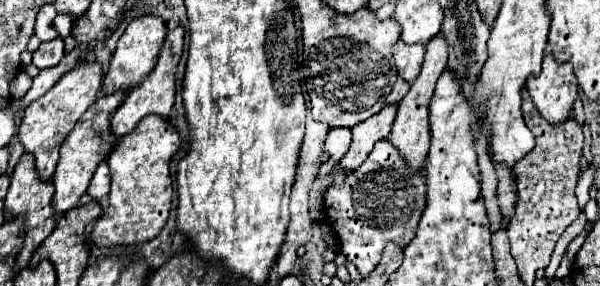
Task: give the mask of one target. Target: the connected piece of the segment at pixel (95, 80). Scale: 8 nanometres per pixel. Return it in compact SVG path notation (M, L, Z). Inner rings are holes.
M81 62L73 70L65 72L57 84L39 100L35 100L27 110L25 118L17 130L17 140L27 152L33 152L37 158L37 172L41 180L51 180L55 166L59 162L59 148L65 142L67 134L73 130L81 114L97 100L97 92L103 82L103 68L97 62Z

